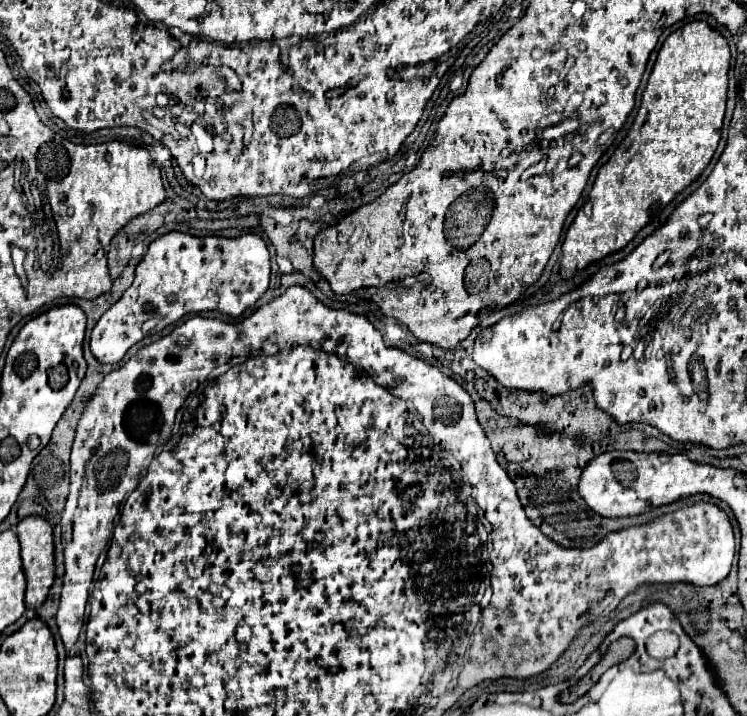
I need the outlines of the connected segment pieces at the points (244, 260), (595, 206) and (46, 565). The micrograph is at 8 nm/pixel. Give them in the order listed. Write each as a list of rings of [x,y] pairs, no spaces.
[[[169,231],[149,245],[137,265],[133,285],[93,327],[91,353],[103,365],[119,363],[125,353],[143,339],[141,325],[149,319],[159,319],[157,327],[161,329],[177,323],[187,313],[219,311],[239,317],[267,291],[269,273],[269,251],[259,235],[247,233],[237,239],[225,239]]]
[[[691,21],[665,39],[631,133],[599,169],[593,183],[591,215],[579,211],[567,229],[559,259],[563,277],[623,249],[649,223],[649,209],[655,201],[667,205],[709,165],[721,139],[729,65],[729,43],[707,21]]]
[[[27,517],[17,525],[23,571],[27,579],[25,607],[39,609],[55,579],[53,531],[41,517]]]

